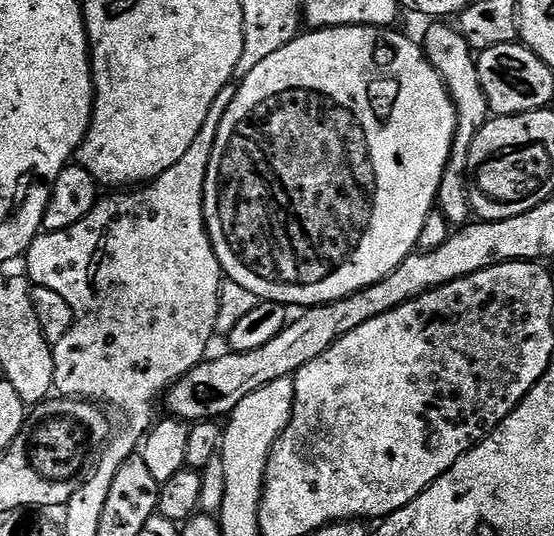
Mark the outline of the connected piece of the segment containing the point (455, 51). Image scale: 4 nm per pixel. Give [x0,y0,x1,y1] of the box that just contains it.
[423,23,491,227]

